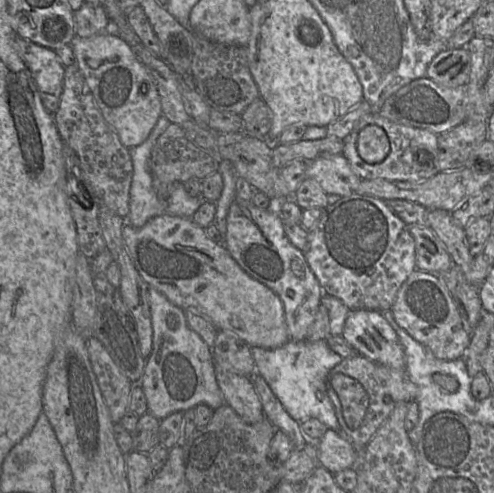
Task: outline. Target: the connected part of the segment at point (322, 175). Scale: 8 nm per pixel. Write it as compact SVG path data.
M342 154L310 161L307 178L315 179L328 195L341 197L356 193L361 182Z

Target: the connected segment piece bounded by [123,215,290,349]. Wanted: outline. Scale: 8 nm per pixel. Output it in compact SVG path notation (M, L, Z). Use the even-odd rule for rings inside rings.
M161 215L150 219L141 228L135 228L126 223L123 228L123 239L128 249L129 255L142 279L149 285L149 287L158 290L175 306L180 307L183 310L187 310L189 308L196 309L202 315L207 317L217 327L218 330L227 330L233 332L251 347L259 346L263 348L274 349L284 345L288 340L290 340L284 315L283 303L279 296L269 287L249 276L231 257L226 247L213 242L206 235L205 229L196 225L191 218Z

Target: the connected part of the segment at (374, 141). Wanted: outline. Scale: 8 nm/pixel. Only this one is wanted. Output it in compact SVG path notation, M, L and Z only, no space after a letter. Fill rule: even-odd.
M368 125L359 132L356 148L362 160L368 164L377 164L389 154L390 142L383 128Z

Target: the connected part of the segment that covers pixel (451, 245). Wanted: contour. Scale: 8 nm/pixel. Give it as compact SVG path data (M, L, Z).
M428 209L427 223L444 243L454 265L469 267L474 256L469 251L464 227L458 225L451 212L443 209Z

